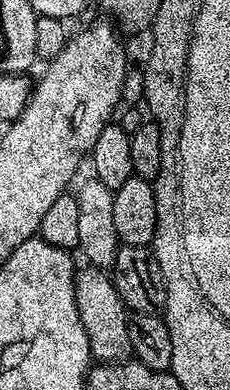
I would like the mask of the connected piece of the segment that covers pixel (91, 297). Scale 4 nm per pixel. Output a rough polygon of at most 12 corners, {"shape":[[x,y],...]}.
{"shape":[[104,269],[76,271],[73,287],[90,355],[133,354],[130,311]]}

